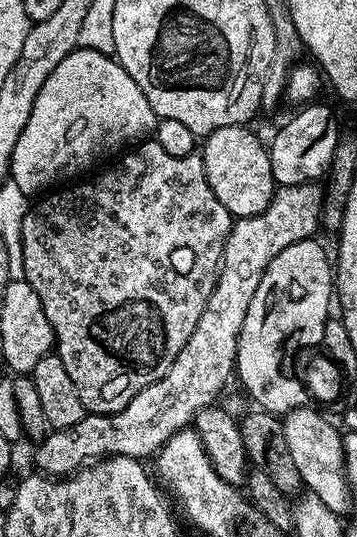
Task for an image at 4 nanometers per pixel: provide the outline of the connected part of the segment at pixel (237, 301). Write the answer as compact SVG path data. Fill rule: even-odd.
M304 182L294 186L277 186L273 191L271 204L263 212L250 218L236 219L231 232L225 241L223 256L221 257L221 270L217 273L217 283L211 292L211 300L207 300L207 308L203 316L199 316L199 324L195 324L195 332L191 332L191 340L183 344L183 352L175 356L175 364L155 384L147 384L143 392L139 392L117 414L90 414L86 413L79 424L71 428L53 430L40 439L37 450L36 469L50 478L64 478L76 474L83 466L90 465L91 460L114 458L122 454L128 458L145 460L145 457L156 455L162 444L179 431L186 429L196 418L204 406L214 405L218 401L221 389L228 384L229 378L234 377L237 365L237 349L239 348L239 332L243 332L243 320L247 320L247 308L251 308L251 299L259 288L259 280L263 280L263 272L291 244L304 238L313 238L316 230L321 226L321 213L323 212L324 189L317 182Z

